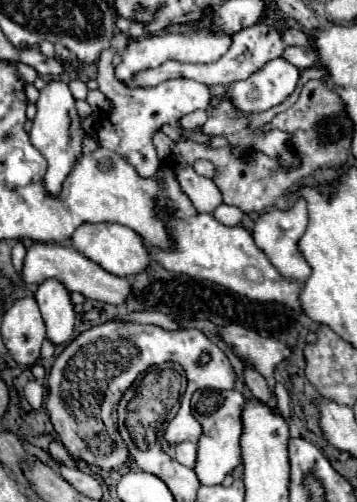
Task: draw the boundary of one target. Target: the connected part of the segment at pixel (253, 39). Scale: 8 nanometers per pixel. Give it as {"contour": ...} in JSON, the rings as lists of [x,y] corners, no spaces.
{"contour":[[[256,24],[256,26],[250,26],[250,28],[242,30],[242,32],[238,32],[232,38],[230,50],[220,60],[216,60],[212,64],[180,64],[180,62],[172,62],[170,60],[170,62],[162,64],[160,68],[152,68],[152,70],[140,72],[128,86],[130,88],[150,88],[150,86],[158,86],[164,80],[170,80],[170,78],[192,78],[192,80],[202,82],[206,86],[220,86],[220,84],[230,84],[230,82],[246,80],[254,72],[258,72],[268,60],[272,60],[272,50],[282,50],[282,48],[292,46],[292,44],[294,46],[308,46],[310,38],[302,30],[296,30],[296,28],[278,30],[274,26]]]}

